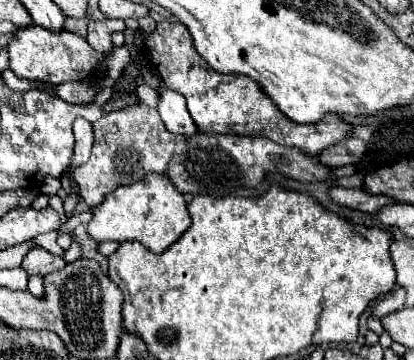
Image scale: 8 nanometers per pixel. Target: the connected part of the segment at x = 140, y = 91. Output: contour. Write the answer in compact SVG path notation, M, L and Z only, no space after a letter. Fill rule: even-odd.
M137 86L137 96L139 96L139 100L143 102L143 104L147 104L147 106L157 106L157 90L153 90L153 88L149 88L149 86Z

